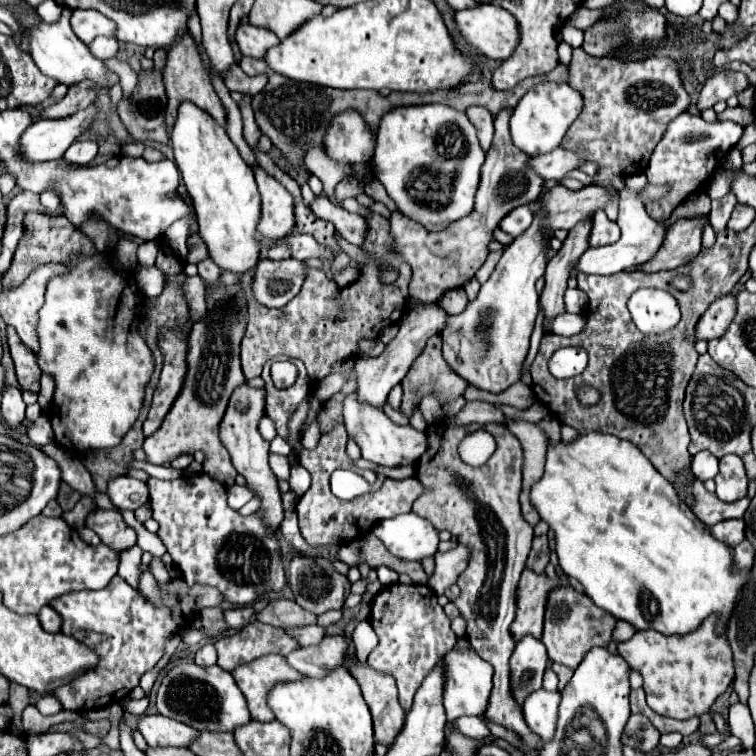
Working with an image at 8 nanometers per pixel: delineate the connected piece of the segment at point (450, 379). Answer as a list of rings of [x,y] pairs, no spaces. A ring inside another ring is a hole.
[[[432,336],[424,352],[414,360],[408,376],[402,380],[404,398],[400,410],[410,416],[414,404],[418,404],[428,392],[434,392],[442,404],[450,402],[458,398],[466,386],[466,380],[446,364],[442,356],[442,338]]]

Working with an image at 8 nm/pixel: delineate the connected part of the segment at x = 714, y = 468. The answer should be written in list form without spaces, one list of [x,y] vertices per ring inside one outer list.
[[[706,450],[698,452],[696,456],[692,456],[692,472],[702,482],[708,478],[714,478],[718,474],[718,458]]]

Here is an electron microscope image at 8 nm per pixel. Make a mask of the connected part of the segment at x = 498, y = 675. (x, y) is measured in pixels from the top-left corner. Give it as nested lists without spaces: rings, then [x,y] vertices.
[[[438,424],[434,432],[428,432],[428,448],[426,452],[420,456],[418,466],[416,466],[416,478],[422,482],[424,486],[424,494],[420,498],[416,498],[414,502],[414,512],[428,518],[438,530],[448,530],[452,534],[458,536],[458,542],[468,544],[472,548],[472,556],[468,562],[468,568],[460,574],[458,578],[458,586],[460,586],[460,596],[454,600],[456,608],[460,610],[460,614],[466,618],[468,626],[466,626],[466,638],[470,642],[470,646],[482,656],[482,660],[486,660],[488,664],[492,664],[494,668],[494,688],[488,700],[488,708],[486,708],[486,716],[510,730],[514,730],[516,734],[520,734],[524,748],[540,748],[540,738],[534,736],[530,732],[530,728],[524,722],[522,712],[518,710],[512,694],[510,694],[510,668],[508,668],[508,660],[512,656],[512,650],[516,646],[512,634],[510,634],[510,624],[516,616],[516,586],[520,580],[520,574],[524,570],[530,546],[532,546],[532,526],[524,522],[522,514],[520,514],[520,490],[522,490],[522,466],[524,466],[524,450],[520,440],[504,426],[504,424],[486,424],[484,430],[488,430],[494,440],[496,440],[496,452],[490,456],[490,460],[480,466],[480,468],[472,468],[468,464],[464,464],[456,452],[460,440],[478,430],[480,424],[468,424],[468,426],[454,426],[454,424]]]

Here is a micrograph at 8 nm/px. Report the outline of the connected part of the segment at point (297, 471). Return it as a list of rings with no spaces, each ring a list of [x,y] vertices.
[[[294,464],[292,470],[290,470],[290,480],[288,482],[290,482],[290,488],[298,496],[302,496],[302,492],[306,492],[306,488],[308,488],[308,472],[306,472],[306,468],[300,466],[300,464]]]

